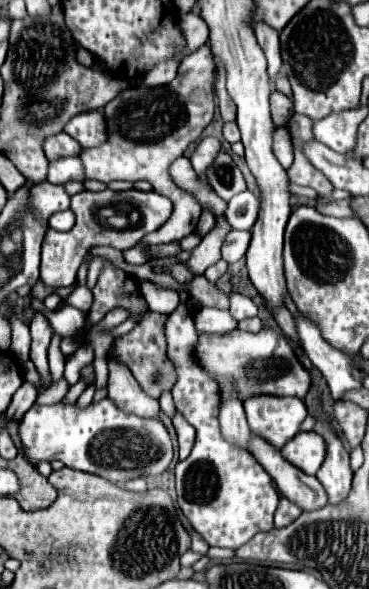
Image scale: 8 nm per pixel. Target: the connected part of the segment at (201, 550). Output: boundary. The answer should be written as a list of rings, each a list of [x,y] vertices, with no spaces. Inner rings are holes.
[[[192,530],[190,532],[190,538],[192,538],[192,544],[190,544],[190,550],[194,550],[194,552],[198,552],[198,554],[206,554],[208,552],[208,542],[202,538],[202,536],[198,536],[196,534],[196,530]]]

